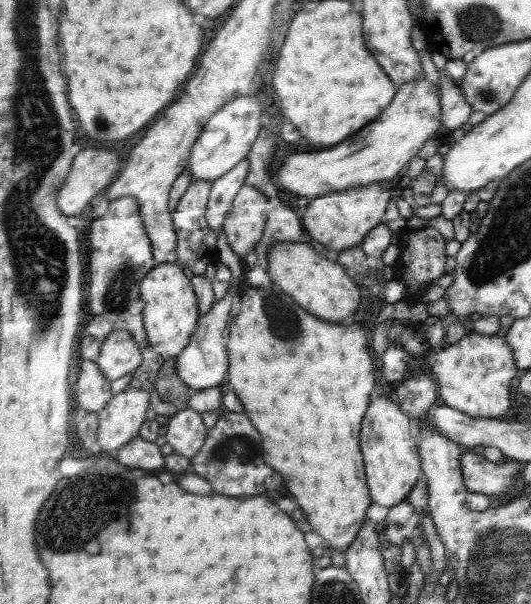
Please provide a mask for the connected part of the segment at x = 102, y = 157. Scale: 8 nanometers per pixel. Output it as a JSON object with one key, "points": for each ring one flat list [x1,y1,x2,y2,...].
{"points":[[95,148,83,150,59,193,59,206,66,216,79,216,95,200,95,196,101,194,101,190,109,188,116,181,119,170,119,154]]}

